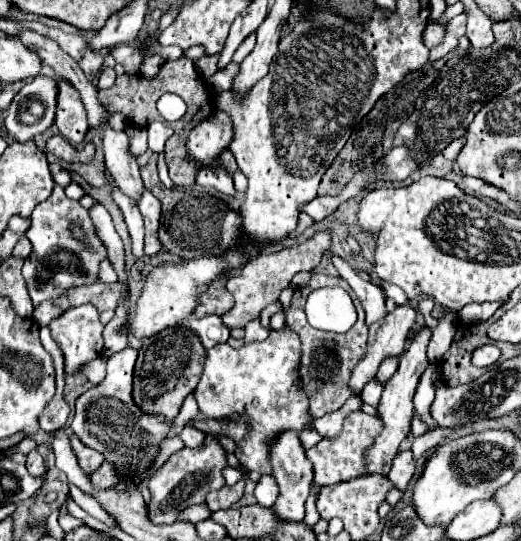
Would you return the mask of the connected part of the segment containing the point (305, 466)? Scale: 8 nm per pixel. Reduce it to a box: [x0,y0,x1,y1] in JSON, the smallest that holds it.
[270,431,314,523]

